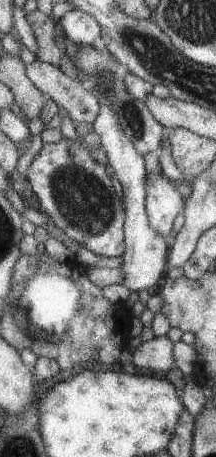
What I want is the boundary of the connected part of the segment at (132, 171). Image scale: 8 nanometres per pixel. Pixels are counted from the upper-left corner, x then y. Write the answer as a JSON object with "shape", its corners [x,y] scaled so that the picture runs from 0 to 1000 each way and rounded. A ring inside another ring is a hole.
{"shape":[[[440,182],[421,195],[449,206],[463,221],[463,252],[431,271],[435,287],[468,306],[468,322],[495,339],[500,357],[523,368],[537,389],[560,403],[588,479],[579,486],[583,549],[569,554],[574,580],[565,580],[565,602],[574,602],[574,624],[611,639],[657,637],[657,632],[704,635],[704,628],[764,604],[778,589],[778,560],[792,530],[773,530],[773,519],[741,514],[704,492],[694,492],[685,464],[676,457],[676,357],[653,335],[611,304],[583,295],[565,278],[546,247],[519,239],[519,217],[500,208],[500,195],[481,195],[468,182]]]}

